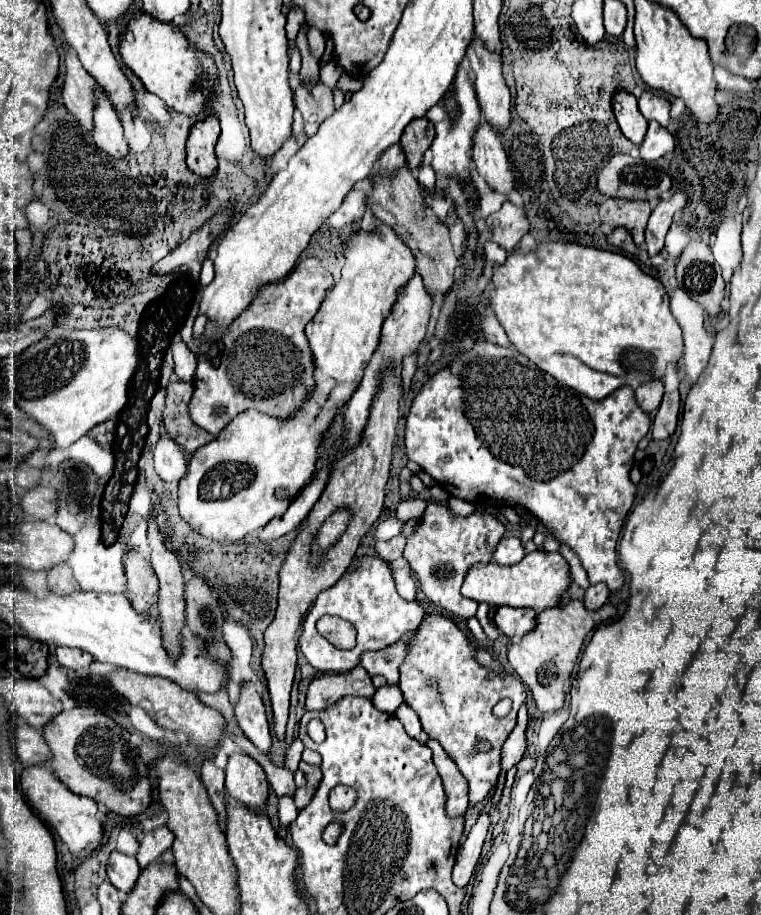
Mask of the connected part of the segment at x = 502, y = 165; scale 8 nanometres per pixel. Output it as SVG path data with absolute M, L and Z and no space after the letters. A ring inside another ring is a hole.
M481 124L473 138L473 162L479 176L499 194L511 194L515 190L515 178L509 168L507 154L497 140L497 134L489 124Z

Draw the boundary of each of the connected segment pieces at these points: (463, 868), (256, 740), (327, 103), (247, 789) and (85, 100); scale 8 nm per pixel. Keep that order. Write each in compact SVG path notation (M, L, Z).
M481 812L475 826L471 828L467 840L461 844L461 848L457 852L457 862L453 866L455 886L467 886L469 884L469 880L475 872L475 866L477 866L477 860L479 860L479 854L481 854L481 848L483 848L483 840L487 836L489 826L491 826L489 814Z
M245 682L241 696L239 696L239 704L235 708L235 718L239 728L243 730L243 734L263 752L269 754L271 750L271 730L269 730L269 722L267 722L267 714L265 714L265 706L261 696L255 692L251 682Z
M321 82L315 86L299 86L295 92L295 106L305 120L305 134L313 136L321 122L335 112L333 92Z
M235 752L229 756L225 772L227 794L251 810L263 812L269 796L269 784L263 768L247 754Z
M65 46L65 84L63 102L67 110L77 118L85 130L93 130L93 110L95 110L95 90L97 82L81 66L77 54Z

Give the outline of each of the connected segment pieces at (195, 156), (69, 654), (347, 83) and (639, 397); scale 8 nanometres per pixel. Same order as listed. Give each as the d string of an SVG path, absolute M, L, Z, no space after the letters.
M207 118L197 122L191 128L187 140L187 166L193 174L201 178L211 178L217 172L217 156L215 144L219 138L219 122L217 118Z
M59 646L55 650L55 656L57 656L57 660L59 660L61 666L75 670L81 678L87 678L89 676L89 666L93 664L93 656L91 654L87 654L83 650L77 650L77 648Z
M344 71L340 76L337 85L343 93L355 93L362 87L362 79Z
M651 380L647 384L641 384L635 390L635 400L641 406L641 410L647 414L651 414L659 408L661 398L663 398L663 382L661 380Z

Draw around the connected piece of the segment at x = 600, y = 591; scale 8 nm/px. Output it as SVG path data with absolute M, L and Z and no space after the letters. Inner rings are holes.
M595 584L595 586L589 586L589 588L585 590L585 600L583 600L583 604L585 604L585 608L589 608L589 610L599 610L599 608L605 604L607 598L609 598L607 586L605 586L605 584Z

